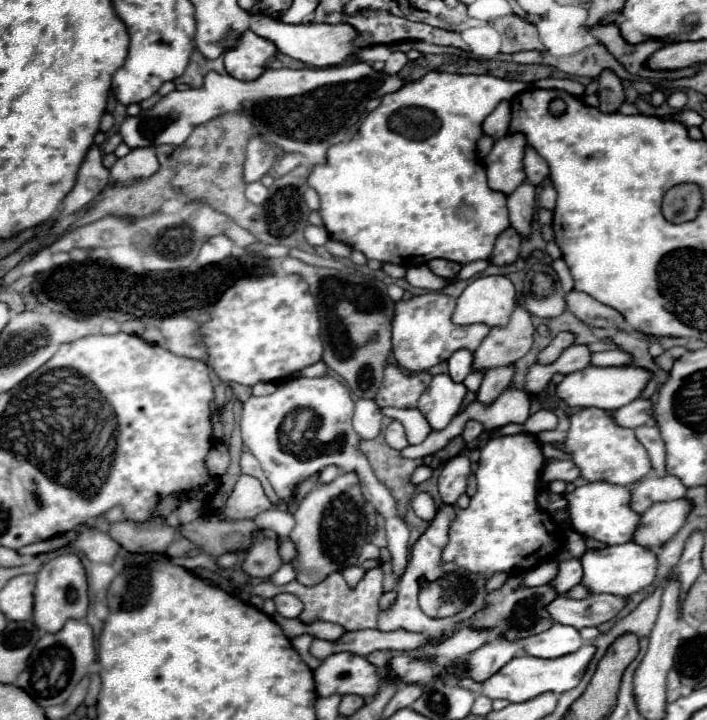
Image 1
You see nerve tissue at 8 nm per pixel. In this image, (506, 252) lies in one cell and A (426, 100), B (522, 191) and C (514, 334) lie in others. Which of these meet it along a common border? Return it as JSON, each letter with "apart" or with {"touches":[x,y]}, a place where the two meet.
{"A":{"touches":[495,242]},"B":{"touches":[516,231]},"C":"apart"}

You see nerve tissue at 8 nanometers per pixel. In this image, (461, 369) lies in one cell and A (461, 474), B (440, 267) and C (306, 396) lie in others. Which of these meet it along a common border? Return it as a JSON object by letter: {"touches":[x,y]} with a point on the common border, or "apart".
{"A":"apart","B":"apart","C":"apart"}

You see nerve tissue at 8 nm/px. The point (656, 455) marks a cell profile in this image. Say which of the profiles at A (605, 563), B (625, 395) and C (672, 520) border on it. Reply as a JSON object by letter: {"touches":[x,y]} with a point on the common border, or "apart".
{"A":"apart","B":"apart","C":"apart"}

